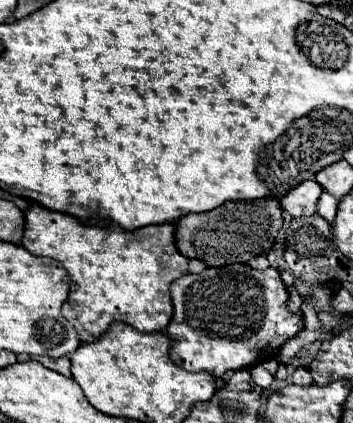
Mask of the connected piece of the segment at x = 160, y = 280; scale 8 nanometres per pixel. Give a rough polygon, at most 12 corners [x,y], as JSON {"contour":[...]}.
{"contour":[[30,204],[22,246],[62,262],[82,342],[164,332],[188,274],[174,224],[126,232]]}

